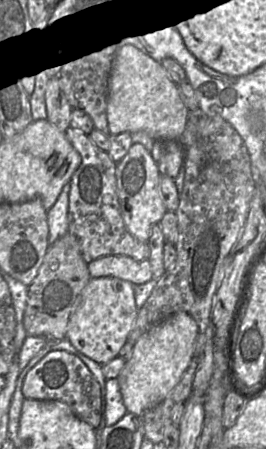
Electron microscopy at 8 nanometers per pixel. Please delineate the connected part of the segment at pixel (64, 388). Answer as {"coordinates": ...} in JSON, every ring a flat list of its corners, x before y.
{"coordinates":[[52,350,27,373,22,387,26,399,66,403,77,417,97,428,101,421,100,385,83,361,64,350]]}

